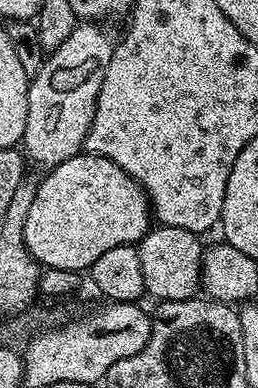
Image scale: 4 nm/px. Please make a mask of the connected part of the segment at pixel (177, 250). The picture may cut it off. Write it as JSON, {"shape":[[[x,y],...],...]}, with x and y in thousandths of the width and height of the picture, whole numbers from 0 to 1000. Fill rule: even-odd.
{"shape":[[[609,577],[578,588],[574,603],[527,631],[535,670],[550,675],[550,719],[558,722],[562,758],[581,768],[605,765],[628,776],[740,776],[764,763],[775,745],[775,665],[783,660],[779,613],[736,595],[705,595],[705,585],[659,585]]]}

